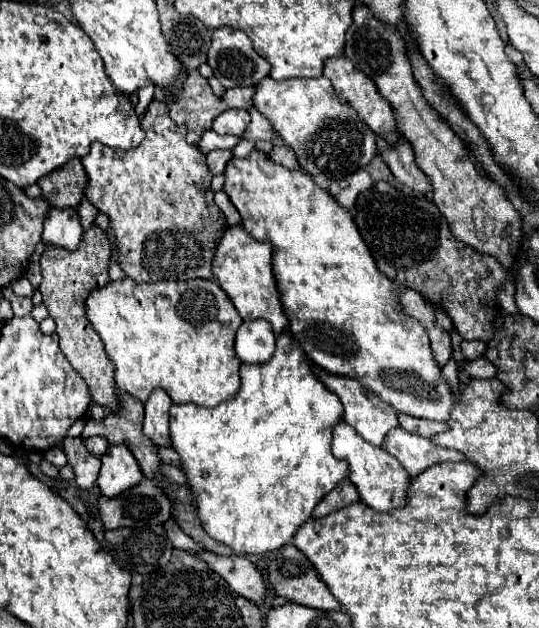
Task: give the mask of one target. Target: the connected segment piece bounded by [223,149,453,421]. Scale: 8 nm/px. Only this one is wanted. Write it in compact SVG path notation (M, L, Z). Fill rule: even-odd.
M253 149L243 159L233 157L223 175L223 191L241 213L247 233L257 241L267 239L273 245L273 275L281 295L281 305L289 319L289 329L305 353L325 371L357 379L367 391L381 397L399 413L447 421L453 395L441 377L441 367L431 355L427 333L423 333L423 327L419 327L415 319L407 319L407 315L403 315L397 301L403 285L391 283L379 273L347 209L339 207L329 191L317 187L307 173L291 171L273 163L269 153L259 149Z

